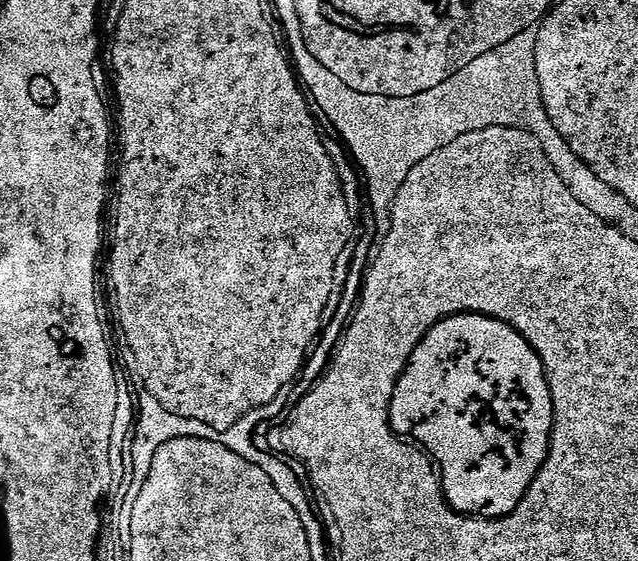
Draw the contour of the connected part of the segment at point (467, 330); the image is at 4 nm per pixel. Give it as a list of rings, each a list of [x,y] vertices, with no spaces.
[[[458,312],[456,316],[447,316],[435,326],[431,326],[429,333],[419,342],[419,346],[415,346],[395,386],[395,394],[389,407],[389,424],[398,436],[416,442],[435,459],[441,486],[445,489],[445,502],[453,511],[474,518],[509,516],[517,509],[519,502],[523,502],[531,482],[539,474],[549,453],[549,439],[553,437],[553,395],[549,389],[549,380],[545,376],[541,356],[528,344],[524,336],[519,335],[511,325],[504,324],[502,320],[497,320],[493,316],[483,316],[479,312]]]

